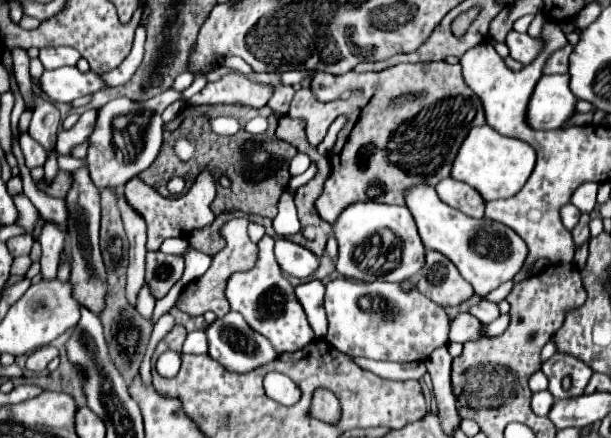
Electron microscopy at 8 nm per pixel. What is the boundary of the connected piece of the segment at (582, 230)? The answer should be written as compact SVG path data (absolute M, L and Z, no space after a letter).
M582 215L580 221L578 221L578 225L572 229L572 237L574 237L576 247L590 239L590 233L588 233L588 221L590 221L590 215Z

